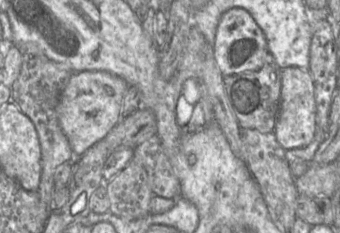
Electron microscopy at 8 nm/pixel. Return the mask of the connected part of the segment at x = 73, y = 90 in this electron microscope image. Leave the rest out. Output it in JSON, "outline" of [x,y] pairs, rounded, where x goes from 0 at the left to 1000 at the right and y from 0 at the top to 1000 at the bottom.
{"outline":[[[309,305],[221,309],[194,356],[168,451],[168,498],[221,674],[303,597],[359,511],[356,455],[379,365]]]}

